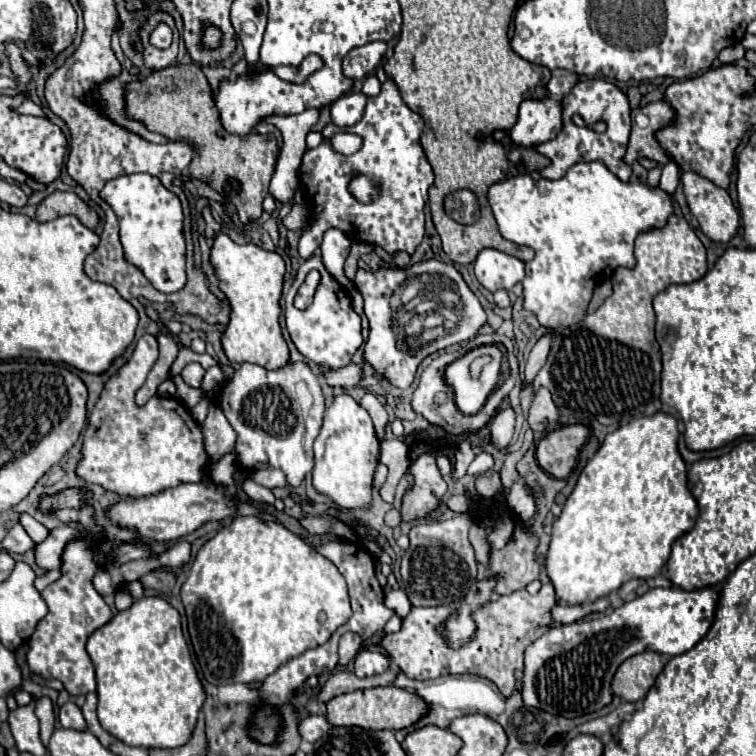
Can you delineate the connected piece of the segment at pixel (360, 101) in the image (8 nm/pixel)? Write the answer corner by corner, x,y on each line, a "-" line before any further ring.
362,92
344,94
342,98
338,98
338,100
330,106
332,122
334,122
336,126
342,126
342,128
356,124
356,122
362,118
366,100
368,100
368,98
366,98

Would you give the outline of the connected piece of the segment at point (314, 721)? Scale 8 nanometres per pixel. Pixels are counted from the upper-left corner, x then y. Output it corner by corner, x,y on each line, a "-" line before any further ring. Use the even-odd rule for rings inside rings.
308,716
298,724
298,734
306,742
316,742
318,738
322,738
326,734
328,728
330,728
330,724
324,716

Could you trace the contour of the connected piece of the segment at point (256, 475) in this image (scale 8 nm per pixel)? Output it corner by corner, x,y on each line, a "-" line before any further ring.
270,468
258,470
252,474
253,480
269,489
286,486
286,478
280,469

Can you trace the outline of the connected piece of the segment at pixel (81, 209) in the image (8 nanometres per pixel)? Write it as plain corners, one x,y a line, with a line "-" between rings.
52,192
50,196
46,196
36,210
36,220
48,222
48,220
54,220
54,218
60,218
60,216
66,216
66,214
76,216
90,230
94,230
100,222
96,210
92,210
74,192

